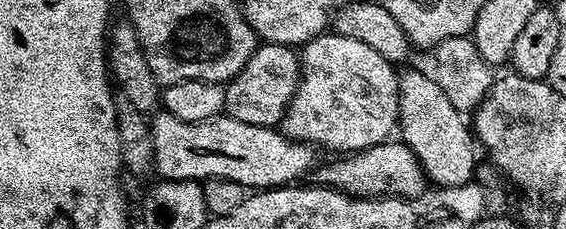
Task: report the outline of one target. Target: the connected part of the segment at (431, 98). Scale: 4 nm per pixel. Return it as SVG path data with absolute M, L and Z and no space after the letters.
M421 69L406 70L397 75L398 117L396 130L401 141L410 149L425 177L434 186L459 186L471 181L474 175L474 150L468 126L462 123L463 115L454 107L452 100L432 84Z

